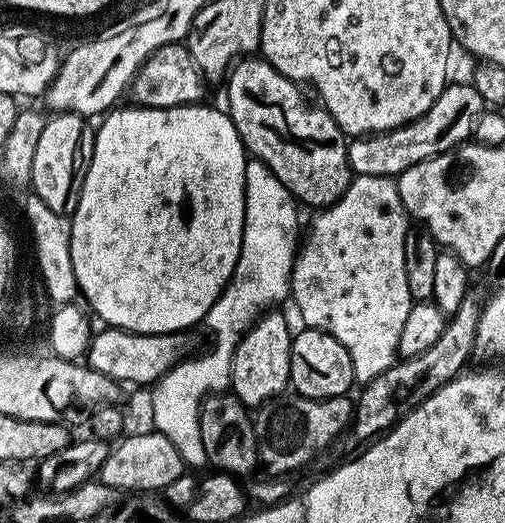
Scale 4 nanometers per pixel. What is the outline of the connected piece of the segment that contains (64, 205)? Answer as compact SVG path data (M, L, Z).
M74 112L51 115L44 126L44 134L40 134L36 154L32 154L30 184L33 195L39 196L48 210L56 210L56 214L61 216L73 216L80 202L80 190L84 186L94 149L95 129L92 124L90 128L90 124L87 117L77 116Z

